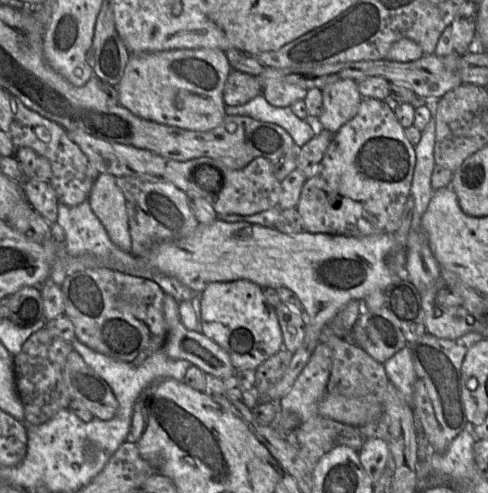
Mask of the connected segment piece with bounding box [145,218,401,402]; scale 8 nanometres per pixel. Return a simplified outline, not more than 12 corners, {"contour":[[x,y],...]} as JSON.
{"contour":[[217,218],[149,265],[197,294],[285,287],[304,341],[259,402],[279,401],[348,302],[384,292],[394,234],[354,237]]}

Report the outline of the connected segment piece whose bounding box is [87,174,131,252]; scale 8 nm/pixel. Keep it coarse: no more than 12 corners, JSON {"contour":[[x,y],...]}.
{"contour":[[99,174],[87,202],[110,240],[130,252],[125,198]]}

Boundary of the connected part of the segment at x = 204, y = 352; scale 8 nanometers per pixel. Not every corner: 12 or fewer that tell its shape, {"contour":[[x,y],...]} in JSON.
{"contour":[[164,295],[168,357],[187,360],[220,379],[236,370],[224,349],[189,330],[179,303]]}

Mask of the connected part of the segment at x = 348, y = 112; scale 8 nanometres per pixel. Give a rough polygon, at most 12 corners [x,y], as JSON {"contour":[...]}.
{"contour":[[341,79],[321,89],[318,129],[334,135],[357,114],[357,83]]}

